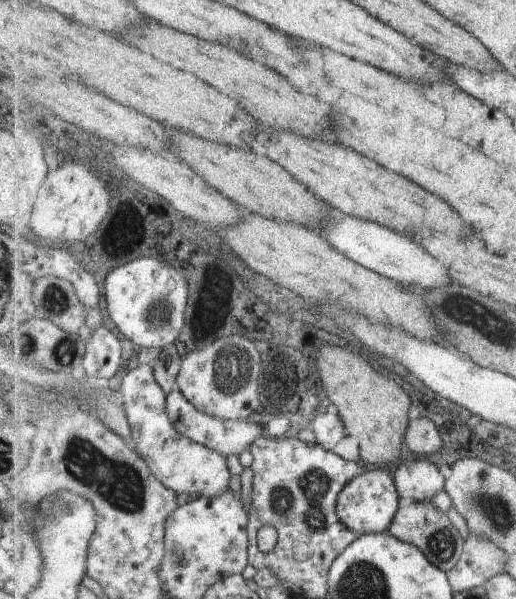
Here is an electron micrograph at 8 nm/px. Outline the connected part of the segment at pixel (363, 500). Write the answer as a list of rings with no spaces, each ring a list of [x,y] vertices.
[[[381,466],[371,467],[361,472],[351,483],[347,483],[339,494],[338,516],[357,536],[388,532],[402,502],[396,478]]]

